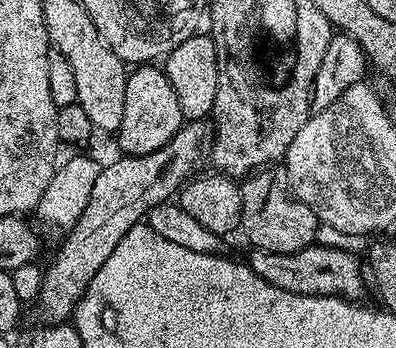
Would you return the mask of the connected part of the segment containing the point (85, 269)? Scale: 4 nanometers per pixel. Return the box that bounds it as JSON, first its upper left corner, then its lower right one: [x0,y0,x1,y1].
[35,119,214,324]

